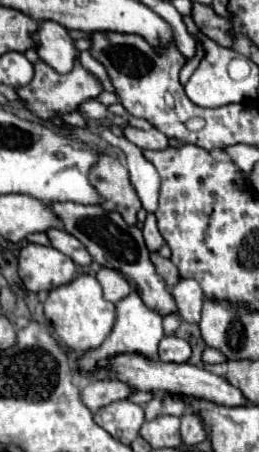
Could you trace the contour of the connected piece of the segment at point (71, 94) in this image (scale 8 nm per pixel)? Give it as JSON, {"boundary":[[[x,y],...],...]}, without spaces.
{"boundary":[[[39,61],[39,63],[35,63],[33,67],[35,67],[35,77],[33,77],[33,81],[31,81],[29,85],[17,89],[19,101],[21,101],[35,117],[39,117],[39,119],[43,119],[43,121],[49,121],[49,123],[53,123],[53,125],[57,125],[57,127],[65,125],[63,119],[61,119],[65,113],[77,111],[77,109],[81,107],[81,103],[85,103],[85,101],[89,101],[89,99],[97,99],[97,97],[103,93],[101,81],[99,81],[95,75],[87,73],[87,69],[83,69],[81,61],[75,61],[75,69],[71,69],[71,73],[65,73],[65,75],[55,73],[55,69],[51,69],[45,61]]]}

